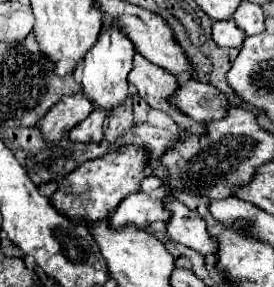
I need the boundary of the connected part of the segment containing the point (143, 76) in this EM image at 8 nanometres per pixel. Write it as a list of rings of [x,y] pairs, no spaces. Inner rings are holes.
[[[140,53],[134,55],[134,69],[130,71],[130,85],[136,85],[138,95],[146,99],[146,103],[154,109],[160,109],[168,113],[182,131],[188,131],[192,135],[206,135],[206,125],[188,119],[176,105],[168,103],[170,97],[174,97],[176,89],[180,87],[180,79],[162,67],[150,63]]]

